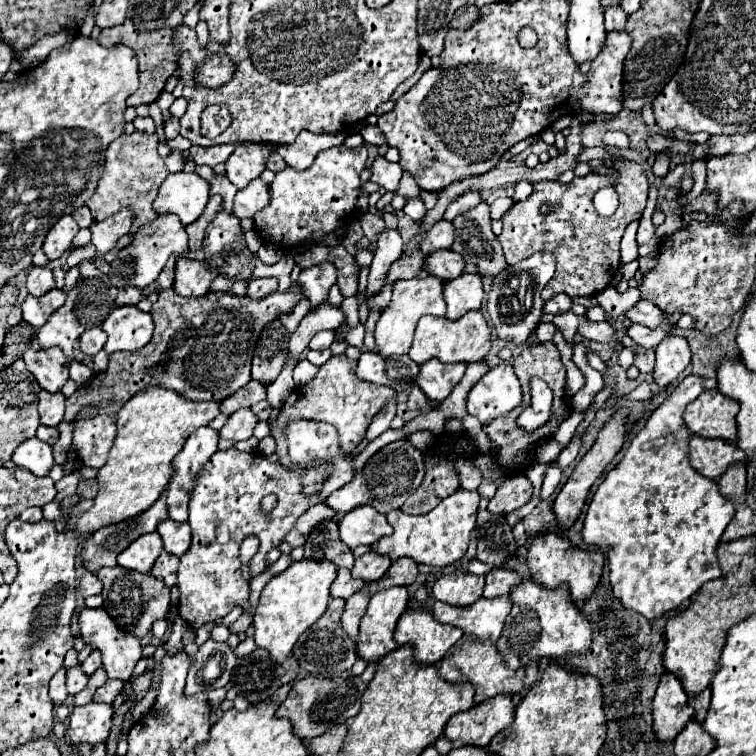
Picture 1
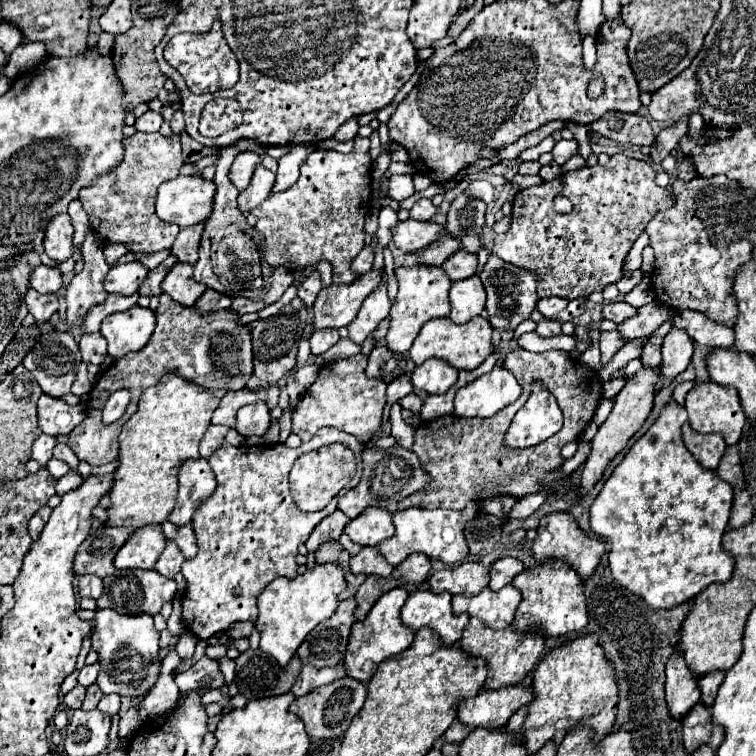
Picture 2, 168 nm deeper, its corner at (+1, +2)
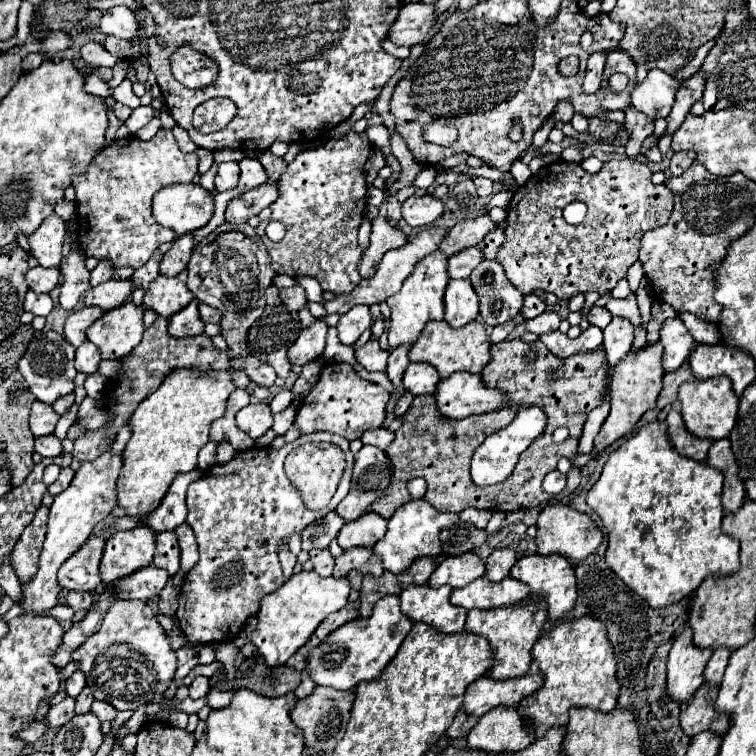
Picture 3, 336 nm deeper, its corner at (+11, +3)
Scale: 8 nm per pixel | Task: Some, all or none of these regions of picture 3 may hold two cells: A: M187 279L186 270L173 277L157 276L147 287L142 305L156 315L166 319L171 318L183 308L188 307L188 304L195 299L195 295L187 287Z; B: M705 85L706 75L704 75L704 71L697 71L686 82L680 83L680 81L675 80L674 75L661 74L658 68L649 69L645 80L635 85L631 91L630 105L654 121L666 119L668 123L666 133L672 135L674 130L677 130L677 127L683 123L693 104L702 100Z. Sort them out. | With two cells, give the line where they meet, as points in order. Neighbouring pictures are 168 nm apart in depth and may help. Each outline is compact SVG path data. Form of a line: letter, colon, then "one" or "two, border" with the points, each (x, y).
A: one
B: two, border (680, 83), (673, 101), (666, 118)

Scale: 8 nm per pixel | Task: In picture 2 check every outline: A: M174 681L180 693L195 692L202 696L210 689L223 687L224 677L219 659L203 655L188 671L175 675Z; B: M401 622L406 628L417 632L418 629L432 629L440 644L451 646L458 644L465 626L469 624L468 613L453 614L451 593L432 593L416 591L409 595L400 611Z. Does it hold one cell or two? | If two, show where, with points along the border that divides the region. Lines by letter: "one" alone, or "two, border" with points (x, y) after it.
A: one
B: one

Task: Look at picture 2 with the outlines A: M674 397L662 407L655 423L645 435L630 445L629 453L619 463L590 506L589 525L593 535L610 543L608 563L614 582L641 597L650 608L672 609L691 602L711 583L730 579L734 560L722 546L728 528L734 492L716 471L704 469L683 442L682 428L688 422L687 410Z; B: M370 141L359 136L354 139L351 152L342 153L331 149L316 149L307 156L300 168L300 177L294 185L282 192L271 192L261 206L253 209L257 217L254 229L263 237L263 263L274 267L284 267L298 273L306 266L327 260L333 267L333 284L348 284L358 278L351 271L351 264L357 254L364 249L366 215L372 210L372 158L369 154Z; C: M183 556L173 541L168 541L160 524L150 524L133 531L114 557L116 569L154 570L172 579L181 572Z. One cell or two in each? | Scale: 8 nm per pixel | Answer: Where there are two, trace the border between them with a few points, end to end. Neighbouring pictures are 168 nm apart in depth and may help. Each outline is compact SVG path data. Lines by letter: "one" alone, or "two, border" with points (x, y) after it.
A: one
B: one
C: two, border (167, 539), (164, 548), (154, 562), (154, 569)

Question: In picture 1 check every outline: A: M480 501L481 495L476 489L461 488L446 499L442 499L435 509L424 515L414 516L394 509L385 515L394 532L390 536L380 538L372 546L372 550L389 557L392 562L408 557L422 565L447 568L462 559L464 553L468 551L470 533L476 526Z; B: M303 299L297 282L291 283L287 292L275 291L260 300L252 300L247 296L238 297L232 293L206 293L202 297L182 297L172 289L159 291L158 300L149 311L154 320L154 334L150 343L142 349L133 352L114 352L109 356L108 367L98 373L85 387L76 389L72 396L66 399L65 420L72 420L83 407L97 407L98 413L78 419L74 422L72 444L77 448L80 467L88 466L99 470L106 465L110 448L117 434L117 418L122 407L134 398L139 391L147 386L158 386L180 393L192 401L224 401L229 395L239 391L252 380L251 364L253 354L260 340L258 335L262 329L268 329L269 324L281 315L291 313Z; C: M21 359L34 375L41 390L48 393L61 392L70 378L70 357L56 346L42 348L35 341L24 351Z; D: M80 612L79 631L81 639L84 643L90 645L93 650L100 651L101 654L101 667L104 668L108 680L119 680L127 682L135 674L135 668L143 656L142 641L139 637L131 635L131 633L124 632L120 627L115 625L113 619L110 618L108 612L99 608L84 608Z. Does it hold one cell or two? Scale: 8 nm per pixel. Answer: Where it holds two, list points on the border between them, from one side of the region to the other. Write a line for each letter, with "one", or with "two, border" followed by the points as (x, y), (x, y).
A: one
B: one
C: one
D: one

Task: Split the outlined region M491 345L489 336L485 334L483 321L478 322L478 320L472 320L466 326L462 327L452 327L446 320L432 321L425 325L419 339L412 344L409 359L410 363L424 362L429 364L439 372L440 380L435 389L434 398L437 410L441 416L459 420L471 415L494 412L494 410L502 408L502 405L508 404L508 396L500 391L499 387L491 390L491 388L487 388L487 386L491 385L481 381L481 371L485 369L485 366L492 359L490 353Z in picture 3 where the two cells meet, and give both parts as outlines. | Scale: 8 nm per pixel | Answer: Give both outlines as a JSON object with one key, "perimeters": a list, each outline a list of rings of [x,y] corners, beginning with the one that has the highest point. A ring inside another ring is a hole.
{"perimeters":[[[[446,320],[432,321],[425,325],[419,339],[412,344],[409,359],[410,363],[424,362],[433,366],[439,372],[440,379],[449,378],[459,371],[480,375],[492,359],[491,345],[483,321],[472,320],[462,327],[452,327]]],[[[465,371],[454,372],[449,378],[440,379],[434,392],[438,412],[444,418],[459,420],[471,415],[494,412],[502,408],[502,405],[508,404],[508,396],[500,391],[499,387],[491,390],[487,386],[491,385],[482,382],[481,375]]]]}

